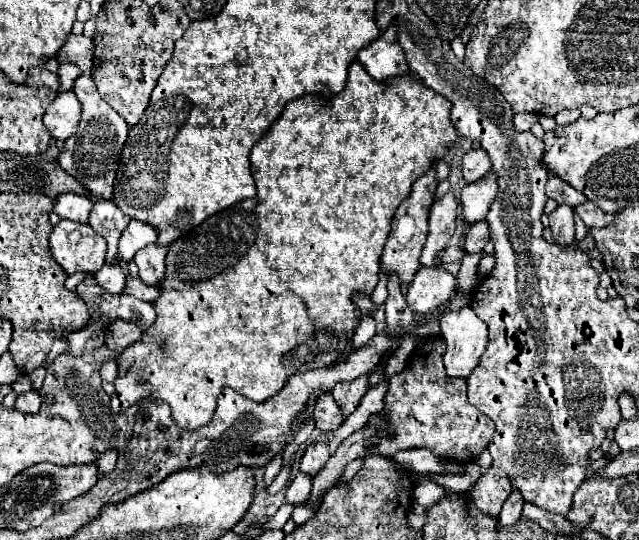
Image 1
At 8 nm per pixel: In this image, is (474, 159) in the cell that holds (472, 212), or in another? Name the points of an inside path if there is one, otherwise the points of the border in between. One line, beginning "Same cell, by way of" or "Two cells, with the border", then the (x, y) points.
Two cells, with the border (468, 183), (478, 182), (479, 180), (481, 180), (481, 178), (483, 178), (483, 176), (485, 176), (485, 174), (489, 173), (489, 170), (492, 169)

